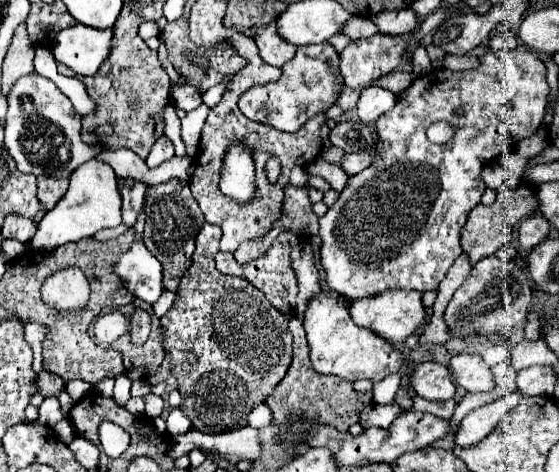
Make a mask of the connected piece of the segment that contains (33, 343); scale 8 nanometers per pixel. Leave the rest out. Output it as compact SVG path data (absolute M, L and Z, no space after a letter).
M27 323L25 325L25 341L29 343L29 347L33 349L33 371L39 373L43 369L41 365L41 343L47 335L47 327L43 325L37 325L37 323Z

